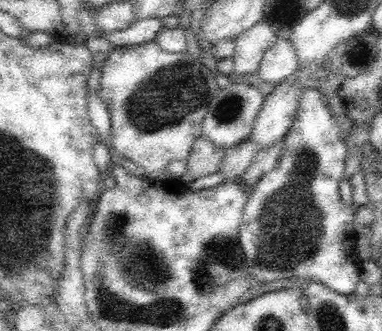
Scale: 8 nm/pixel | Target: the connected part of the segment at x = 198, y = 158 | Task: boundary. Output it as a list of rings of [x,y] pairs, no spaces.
[[[202,135],[199,136],[186,159],[187,171],[179,179],[189,184],[197,181],[199,177],[217,173],[221,159],[225,155],[224,151],[225,148],[217,147]]]

